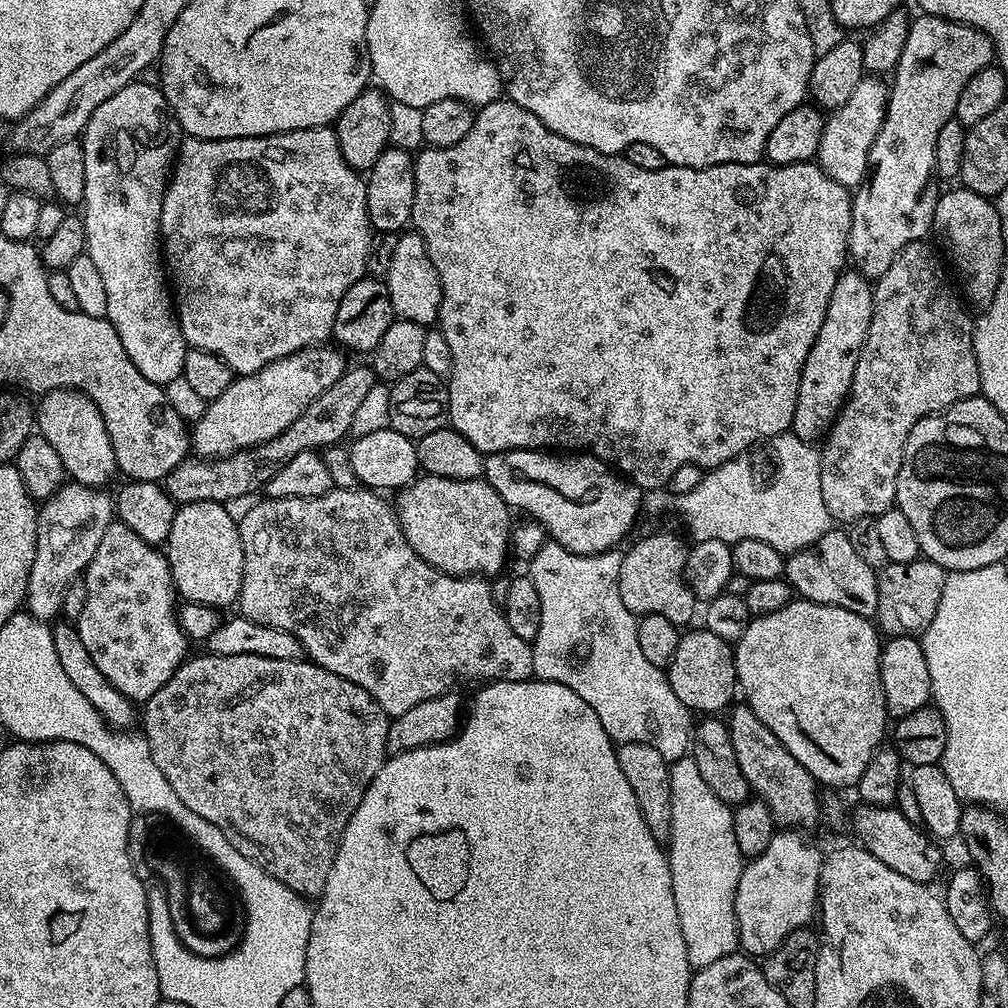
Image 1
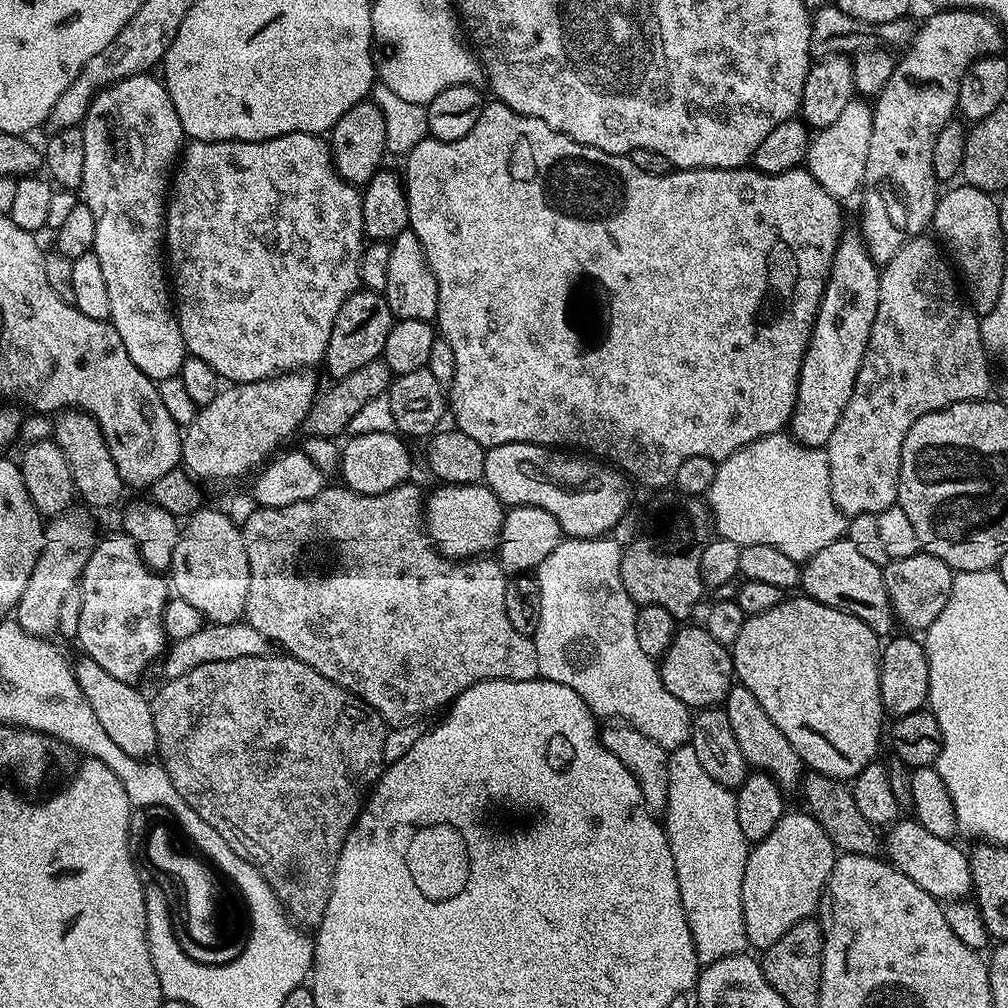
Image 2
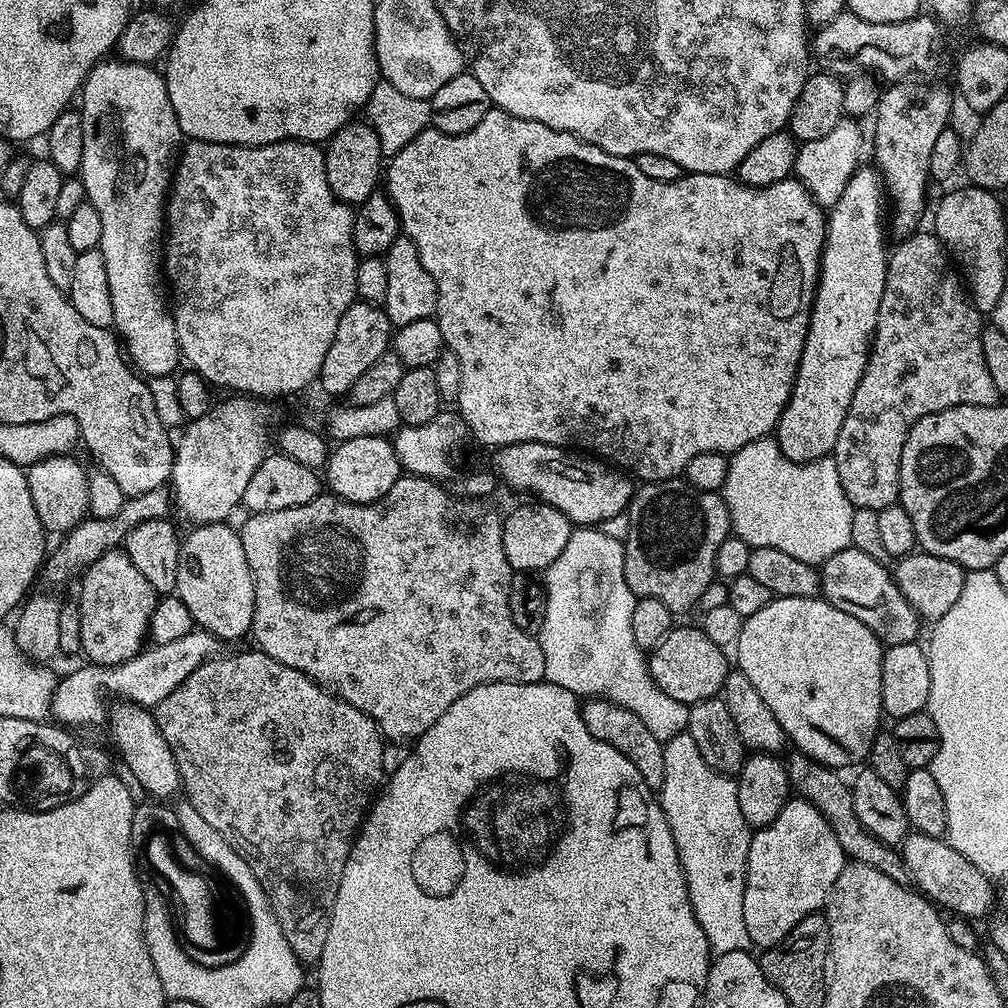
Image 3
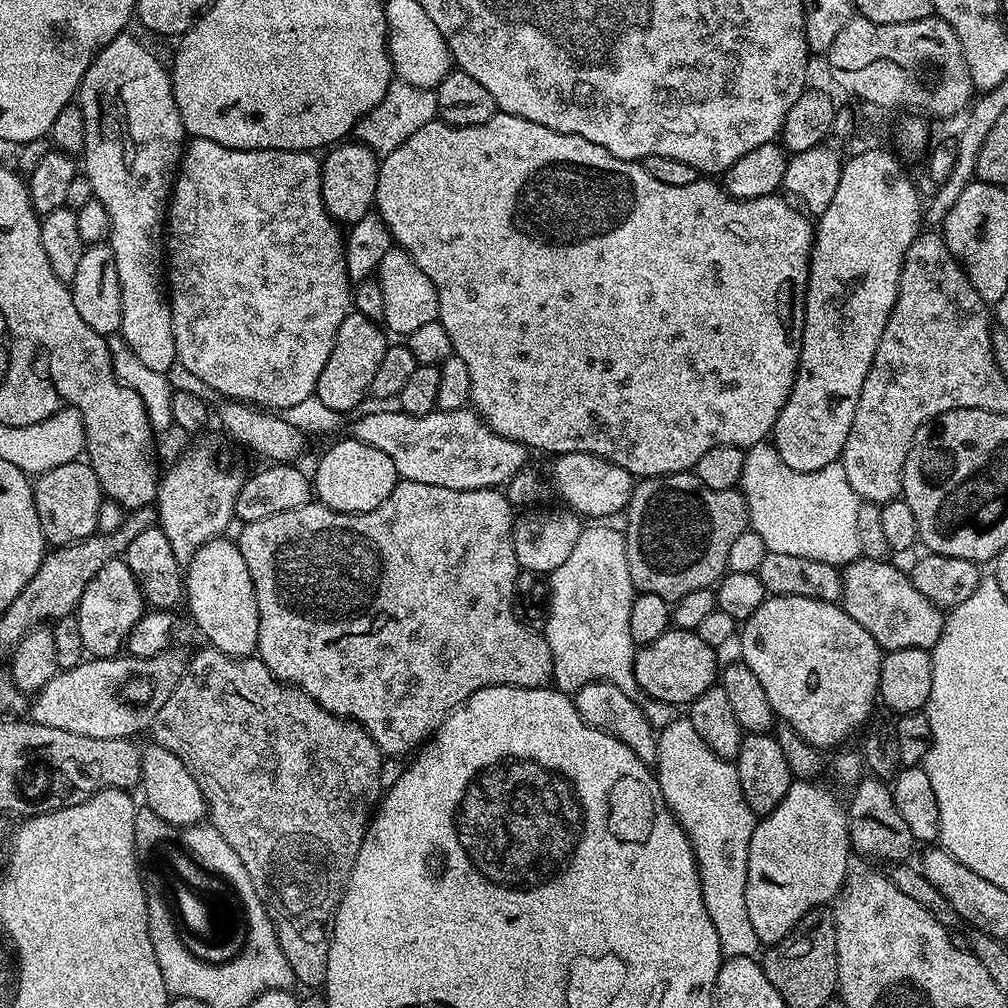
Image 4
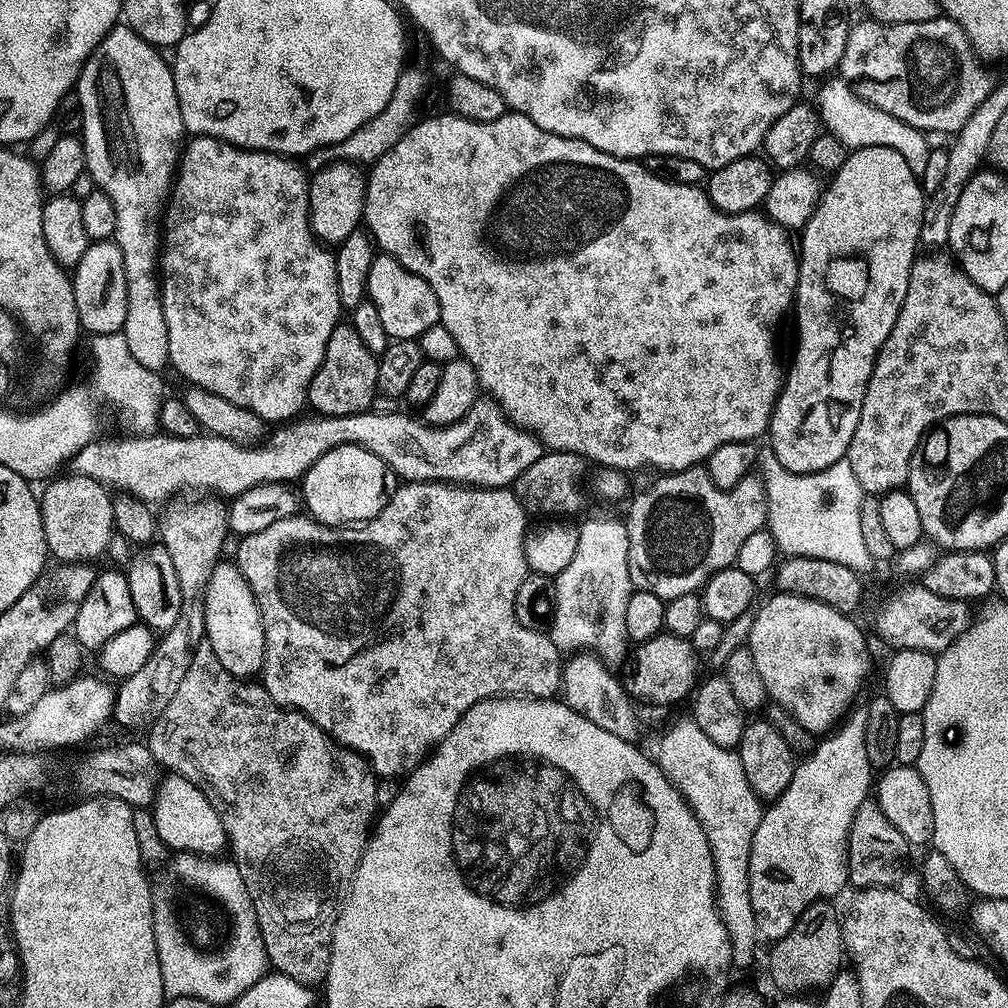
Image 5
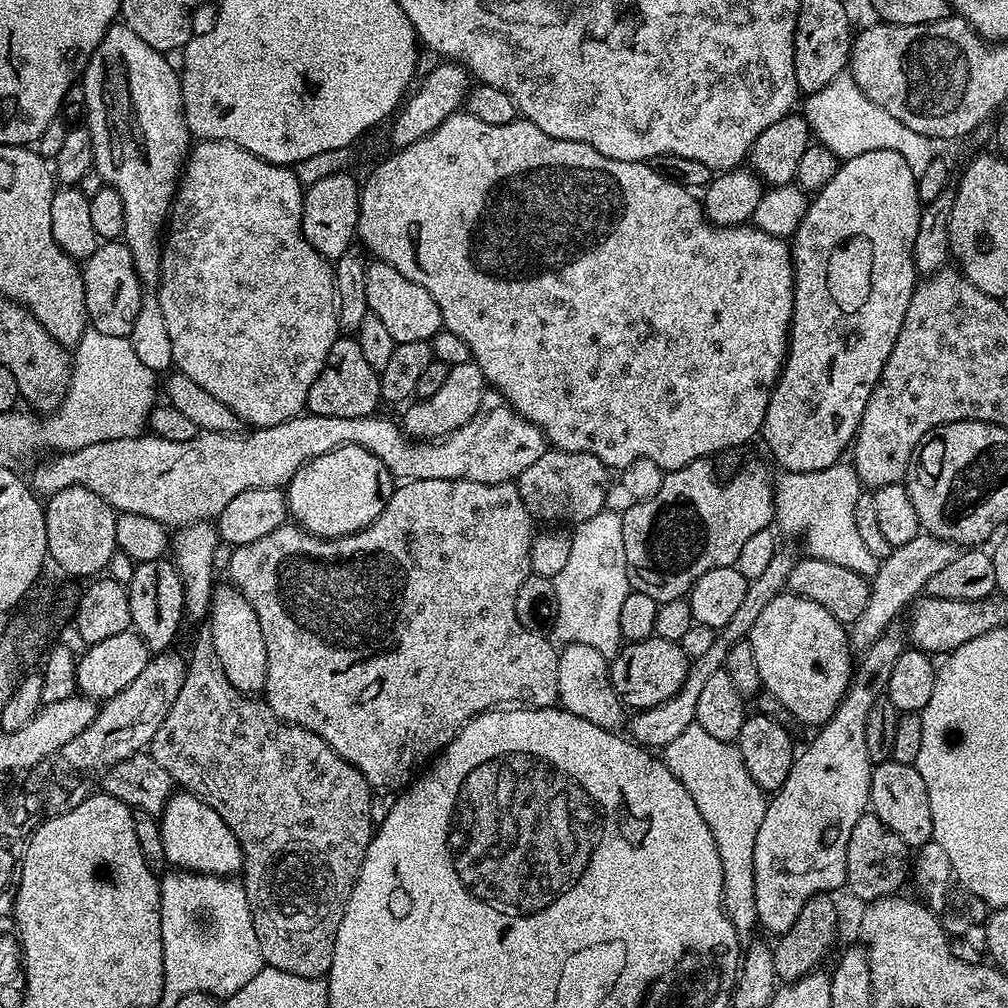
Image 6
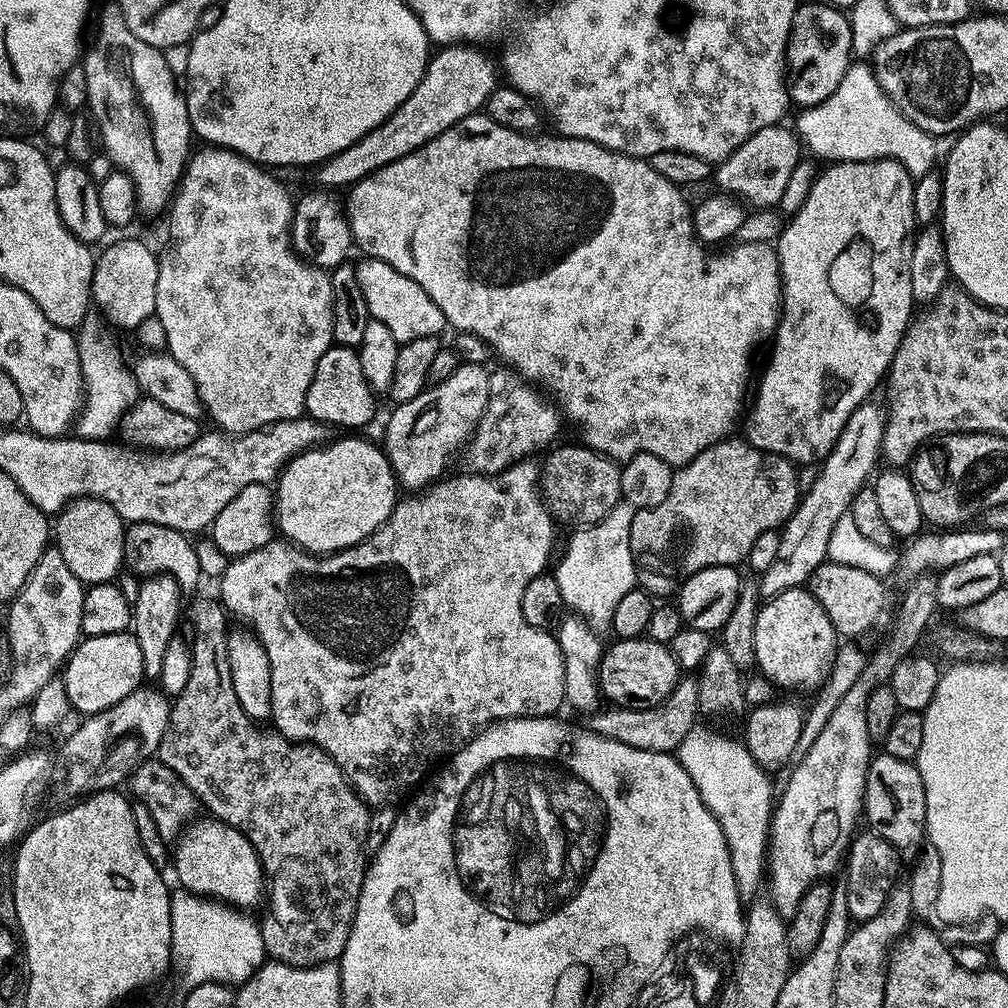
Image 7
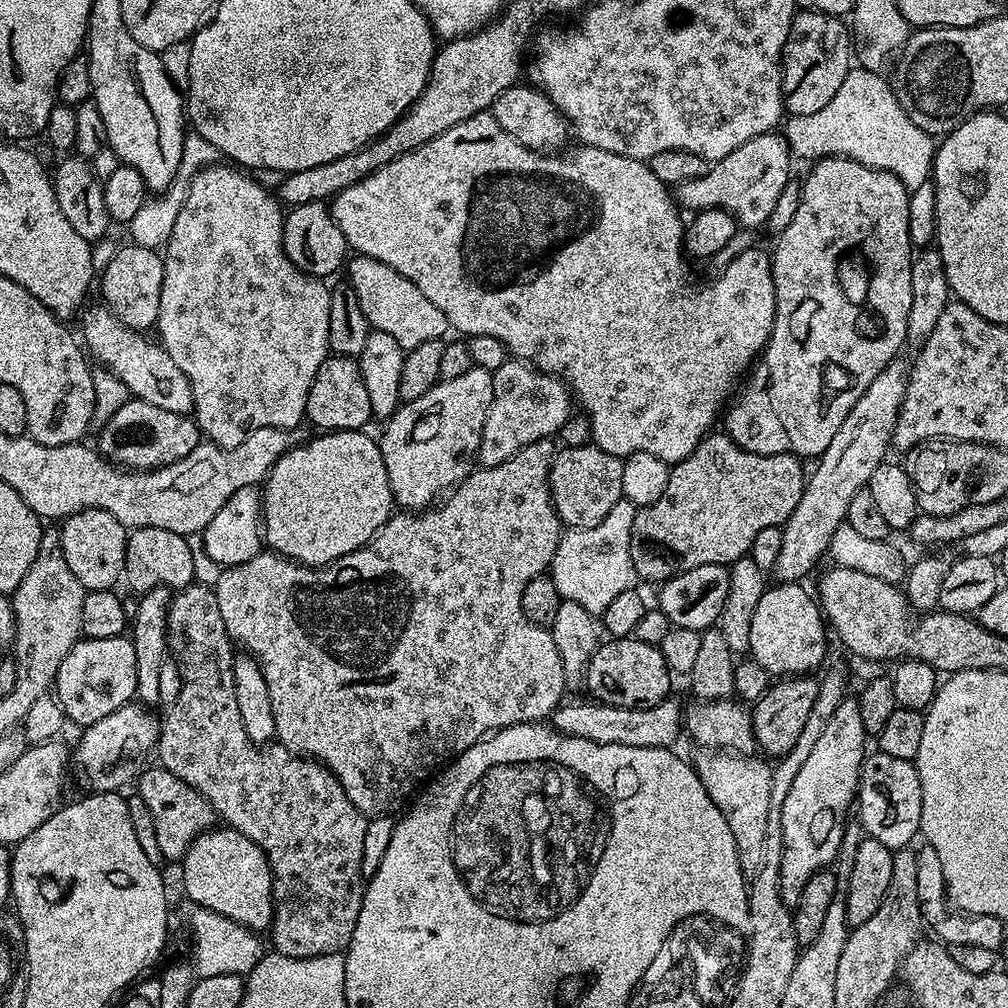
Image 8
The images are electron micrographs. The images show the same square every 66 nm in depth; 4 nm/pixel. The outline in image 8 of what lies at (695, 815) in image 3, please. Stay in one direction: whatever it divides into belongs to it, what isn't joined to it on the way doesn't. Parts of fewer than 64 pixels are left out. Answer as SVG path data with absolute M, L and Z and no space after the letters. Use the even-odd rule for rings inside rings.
M701 747L700 753L694 759L694 767L702 786L710 794L710 798L722 810L726 818L726 826L730 826L730 834L734 834L734 842L738 850L738 862L745 877L752 878L762 866L762 842L766 839L766 813L770 811L770 782L772 781L772 768L764 765L763 759L752 760L751 755L737 754L731 750L713 750Z

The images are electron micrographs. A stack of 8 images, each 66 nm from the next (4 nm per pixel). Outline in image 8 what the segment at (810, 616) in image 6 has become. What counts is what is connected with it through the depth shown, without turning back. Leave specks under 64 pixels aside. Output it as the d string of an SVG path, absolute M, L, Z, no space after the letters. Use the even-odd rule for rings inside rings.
M780 582L775 585L777 588L769 587L763 594L758 602L758 610L754 610L754 622L750 622L750 656L751 659L756 660L762 667L776 678L787 678L789 676L802 676L805 674L815 673L815 668L819 666L824 660L824 651L828 648L828 636L824 633L824 626L826 630L826 617L818 603L817 597L812 596L803 587L805 586L800 582Z

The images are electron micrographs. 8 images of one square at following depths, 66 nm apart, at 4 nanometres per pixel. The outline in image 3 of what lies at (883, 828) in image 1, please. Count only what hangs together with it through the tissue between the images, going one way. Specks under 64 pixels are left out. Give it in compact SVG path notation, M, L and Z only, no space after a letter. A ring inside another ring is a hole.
M912 830L904 837L904 842L899 845L898 851L904 858L905 868L911 876L911 883L945 913L957 912L968 920L982 919L983 921L993 911L993 881L989 880L986 874L982 874L982 870L978 870L974 862L958 854L958 850L954 850L947 839L927 836Z

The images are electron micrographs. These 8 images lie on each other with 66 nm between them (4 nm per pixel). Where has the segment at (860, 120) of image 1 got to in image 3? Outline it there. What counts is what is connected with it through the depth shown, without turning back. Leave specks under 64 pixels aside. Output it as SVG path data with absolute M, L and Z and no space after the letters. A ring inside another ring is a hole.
M845 118L822 138L803 141L796 150L795 179L799 180L808 193L822 206L831 206L842 198L842 190L846 190L846 182L861 167L860 155L866 152L866 136L860 133L859 123L855 119Z

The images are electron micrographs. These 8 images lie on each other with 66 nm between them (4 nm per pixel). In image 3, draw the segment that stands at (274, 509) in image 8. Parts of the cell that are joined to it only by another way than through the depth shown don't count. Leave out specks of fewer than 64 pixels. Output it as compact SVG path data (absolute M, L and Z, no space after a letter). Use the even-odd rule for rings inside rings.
M367 436L366 438L350 438L341 440L328 453L328 463L326 465L326 484L330 487L331 495L340 496L344 500L349 500L355 504L369 504L402 475L402 465L396 456L395 446L391 439L383 436Z

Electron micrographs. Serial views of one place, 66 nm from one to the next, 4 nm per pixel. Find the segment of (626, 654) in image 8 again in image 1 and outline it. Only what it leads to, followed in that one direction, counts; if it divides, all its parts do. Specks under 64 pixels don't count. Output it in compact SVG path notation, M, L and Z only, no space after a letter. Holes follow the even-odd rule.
M703 626L696 627L688 630L693 632L685 631L681 635L678 650L674 650L674 658L667 666L670 690L674 690L674 694L678 694L678 702L682 702L693 713L720 714L720 711L723 713L738 696L736 653L729 641L718 638L718 634L709 632Z

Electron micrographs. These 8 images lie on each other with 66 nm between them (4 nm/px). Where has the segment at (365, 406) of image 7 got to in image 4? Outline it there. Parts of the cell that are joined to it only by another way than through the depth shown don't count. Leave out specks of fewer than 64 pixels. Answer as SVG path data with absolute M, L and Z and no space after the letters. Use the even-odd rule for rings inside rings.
M355 310L349 311L342 326L338 326L330 358L326 366L322 366L322 374L318 374L315 396L325 406L330 406L330 410L351 414L363 402L364 396L369 395L374 374L378 371L378 362L382 362L389 343L385 329L377 321L366 318Z

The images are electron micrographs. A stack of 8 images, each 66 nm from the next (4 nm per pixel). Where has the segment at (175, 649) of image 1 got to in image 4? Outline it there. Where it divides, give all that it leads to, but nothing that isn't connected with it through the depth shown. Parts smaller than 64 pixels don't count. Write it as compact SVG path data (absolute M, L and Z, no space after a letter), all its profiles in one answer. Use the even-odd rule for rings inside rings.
M117 558L106 562L86 586L79 606L74 613L78 630L82 630L82 646L85 653L92 658L115 656L125 647L128 632L140 620L146 611L146 601L140 593L140 583L125 564Z

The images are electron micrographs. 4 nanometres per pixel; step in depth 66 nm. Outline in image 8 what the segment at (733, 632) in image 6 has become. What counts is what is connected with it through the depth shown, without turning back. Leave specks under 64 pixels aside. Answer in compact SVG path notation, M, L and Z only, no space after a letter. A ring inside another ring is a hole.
M893 362L880 371L874 382L870 382L862 398L858 398L850 414L846 414L846 422L842 422L830 446L826 446L824 453L815 461L816 473L807 477L802 498L798 506L794 506L794 514L790 514L782 526L782 550L774 569L777 581L803 581L803 576L831 549L834 534L847 521L854 494L868 487L874 470L885 463L887 456L884 455L890 452L894 426L907 385L906 368L900 362ZM675 698L663 700L649 708L613 708L611 704L591 702L592 704L561 703L550 717L551 727L567 736L586 738L599 744L618 746L642 746L643 748L672 748L675 740L682 736L682 725L686 712Z

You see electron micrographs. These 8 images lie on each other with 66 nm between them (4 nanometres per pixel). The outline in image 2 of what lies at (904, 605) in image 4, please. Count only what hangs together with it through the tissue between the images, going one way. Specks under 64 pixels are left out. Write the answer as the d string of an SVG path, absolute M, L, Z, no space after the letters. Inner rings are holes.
M847 538L830 542L830 546L822 546L818 554L803 561L799 587L803 595L810 600L817 600L846 614L854 614L854 618L866 622L866 626L870 626L870 630L874 630L881 638L887 637L893 631L891 628L892 624L894 625L894 617L892 608L888 605L886 582L881 565L868 561L854 547L854 542L850 542Z

